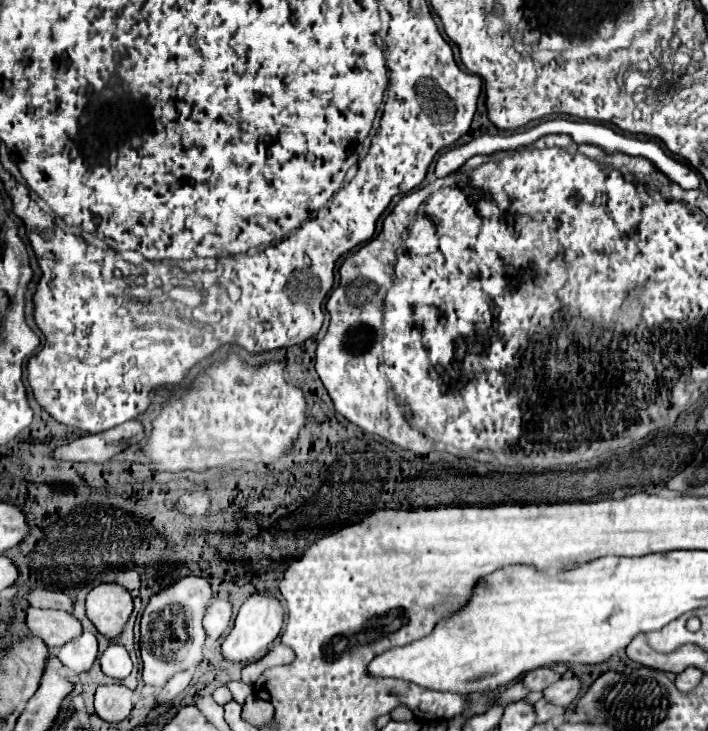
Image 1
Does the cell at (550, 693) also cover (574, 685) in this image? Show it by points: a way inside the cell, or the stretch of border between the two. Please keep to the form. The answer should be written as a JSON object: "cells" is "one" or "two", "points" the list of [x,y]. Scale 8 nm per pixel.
{"cells":"one","points":[[562,687]]}

